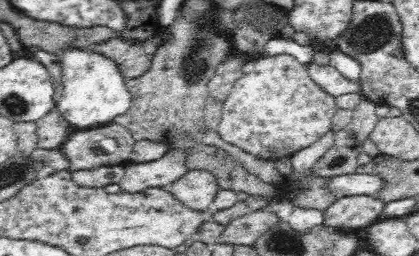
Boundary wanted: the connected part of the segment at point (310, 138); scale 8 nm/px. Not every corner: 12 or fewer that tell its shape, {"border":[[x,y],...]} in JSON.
{"border":[[294,56],[249,62],[217,132],[259,158],[332,131],[333,95]]}

